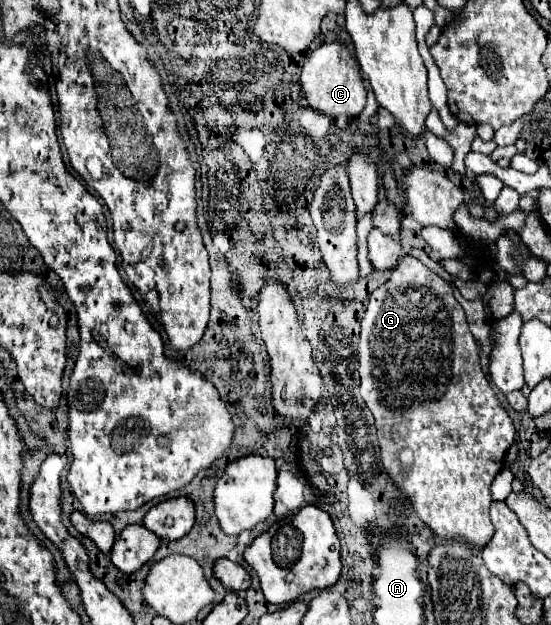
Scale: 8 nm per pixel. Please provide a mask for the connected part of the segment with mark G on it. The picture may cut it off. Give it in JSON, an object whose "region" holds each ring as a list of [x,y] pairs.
{"region":[[[403,256],[399,260],[399,264],[395,266],[391,278],[369,296],[369,306],[367,306],[367,312],[361,320],[357,358],[359,358],[359,378],[361,378],[359,394],[365,402],[365,406],[371,410],[373,418],[375,418],[375,428],[377,428],[377,438],[379,438],[379,448],[381,448],[381,462],[385,466],[385,472],[391,476],[391,480],[397,486],[397,490],[401,492],[401,496],[411,502],[411,506],[413,506],[415,514],[421,518],[421,522],[427,528],[431,528],[431,532],[435,536],[439,536],[439,538],[457,538],[457,540],[467,542],[475,550],[483,550],[485,544],[493,536],[493,524],[489,520],[489,504],[491,504],[489,486],[491,486],[493,478],[503,468],[503,458],[505,458],[505,452],[509,450],[509,446],[513,444],[515,428],[513,428],[511,418],[507,416],[505,408],[499,404],[495,392],[491,390],[491,386],[489,386],[489,382],[487,382],[487,378],[481,370],[479,348],[475,344],[473,334],[469,332],[465,312],[453,296],[453,288],[441,276],[431,272],[417,258]]]}

